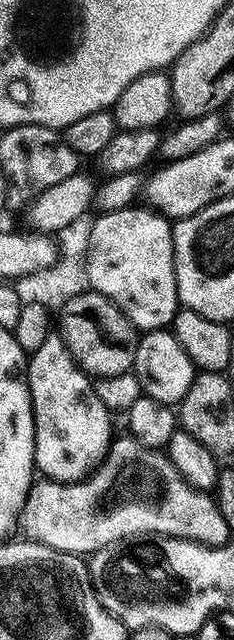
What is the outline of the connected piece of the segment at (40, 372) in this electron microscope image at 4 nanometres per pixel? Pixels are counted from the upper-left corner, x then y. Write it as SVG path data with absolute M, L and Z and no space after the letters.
M51 332L42 347L32 351L26 374L32 398L36 471L50 481L82 481L104 458L112 442L112 413L95 395L94 381L74 360L60 333Z

